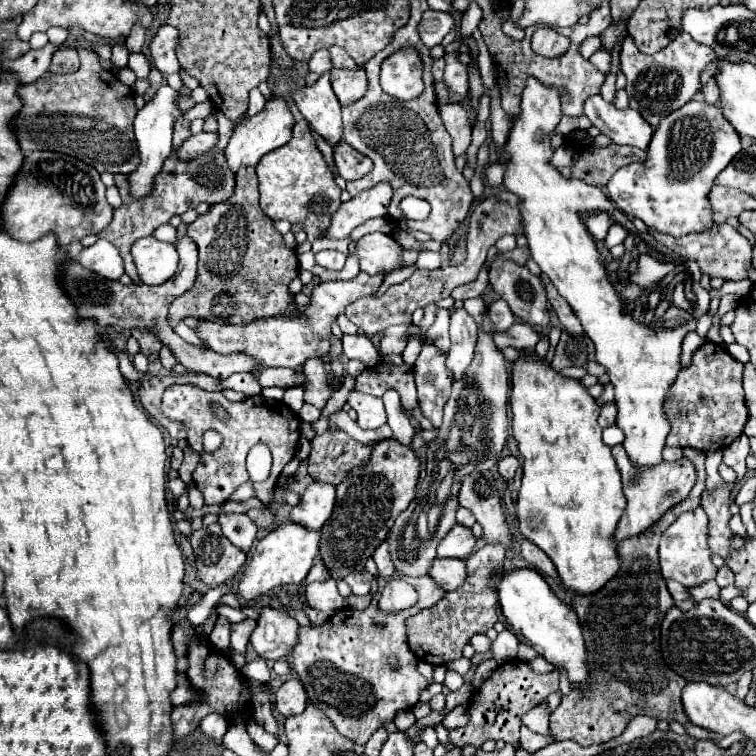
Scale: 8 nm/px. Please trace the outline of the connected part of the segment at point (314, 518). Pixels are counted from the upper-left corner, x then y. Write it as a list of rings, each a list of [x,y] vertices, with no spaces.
[[[311,483],[305,493],[303,501],[291,509],[291,523],[299,523],[311,531],[319,531],[323,523],[331,517],[335,505],[335,489],[327,483]]]

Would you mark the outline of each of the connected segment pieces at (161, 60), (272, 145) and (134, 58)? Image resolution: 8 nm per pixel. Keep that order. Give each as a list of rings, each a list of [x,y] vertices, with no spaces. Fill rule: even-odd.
[[[163,25],[159,29],[159,33],[155,35],[155,39],[151,41],[151,57],[155,67],[165,73],[177,73],[179,71],[179,61],[177,61],[177,53],[175,49],[179,47],[179,33],[175,27],[171,25]]]
[[[273,95],[267,103],[265,103],[265,109],[245,121],[241,121],[237,125],[237,129],[233,131],[231,139],[229,139],[229,145],[225,147],[225,155],[227,155],[227,163],[231,167],[231,171],[239,171],[239,167],[243,165],[251,165],[255,167],[259,163],[259,159],[273,151],[273,149],[279,149],[281,145],[289,143],[291,141],[291,131],[293,131],[293,125],[295,125],[295,117],[293,113],[289,111],[287,103],[283,97],[279,95]]]
[[[141,53],[129,55],[129,69],[137,75],[137,79],[145,79],[151,73],[151,61]]]

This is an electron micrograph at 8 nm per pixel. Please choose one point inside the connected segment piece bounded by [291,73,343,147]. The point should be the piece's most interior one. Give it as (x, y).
(318, 104)

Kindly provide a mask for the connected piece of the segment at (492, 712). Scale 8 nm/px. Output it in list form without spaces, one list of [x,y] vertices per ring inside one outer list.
[[[509,661],[499,665],[491,677],[487,677],[481,687],[477,689],[477,695],[471,697],[469,701],[469,723],[465,727],[457,727],[449,731],[451,741],[457,747],[481,747],[485,741],[499,741],[503,739],[505,743],[517,745],[519,743],[519,729],[521,729],[521,717],[543,703],[551,693],[559,691],[559,675],[555,671],[537,675],[531,671],[531,667],[525,661]]]

